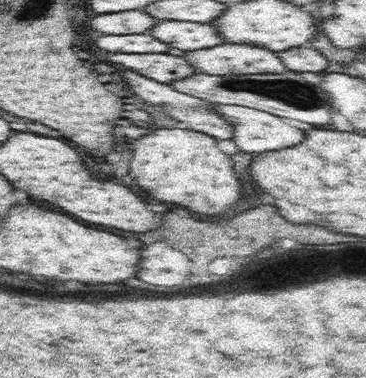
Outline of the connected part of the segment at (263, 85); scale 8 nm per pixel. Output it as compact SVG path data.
M286 69L284 73L266 75L198 75L193 73L184 79L170 83L180 93L209 101L212 104L241 105L258 111L271 113L276 117L310 123L317 128L329 127L332 107L329 95L321 88L308 85L300 73Z

